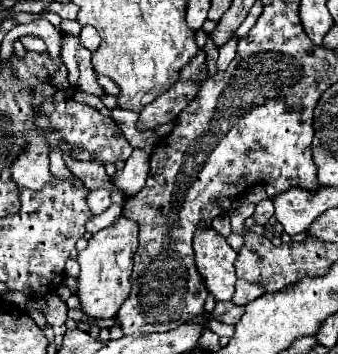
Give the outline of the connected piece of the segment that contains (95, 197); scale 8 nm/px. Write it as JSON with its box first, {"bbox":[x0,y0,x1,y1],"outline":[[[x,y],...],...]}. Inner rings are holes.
{"bbox":[87,189,111,213],"outline":[[[97,189],[97,191],[89,191],[87,193],[87,203],[91,213],[103,213],[109,205],[111,205],[111,193],[107,189]]]}

